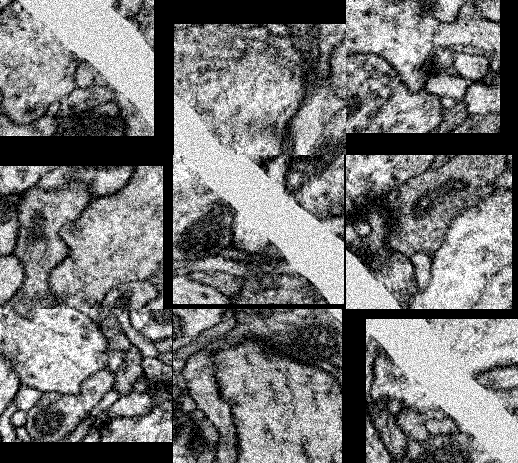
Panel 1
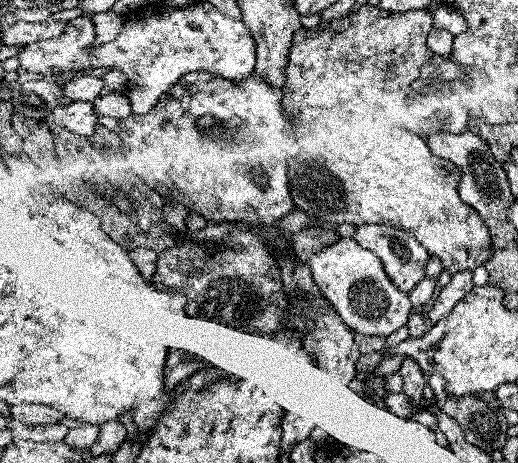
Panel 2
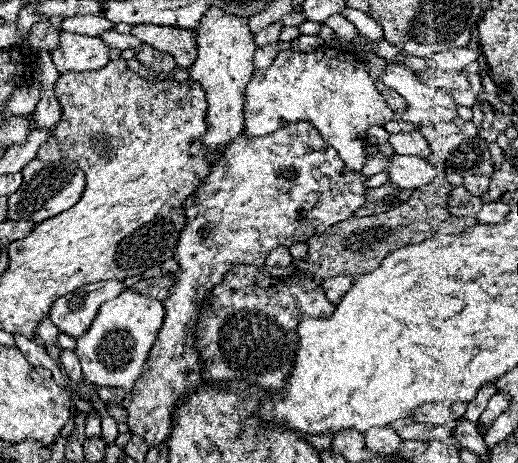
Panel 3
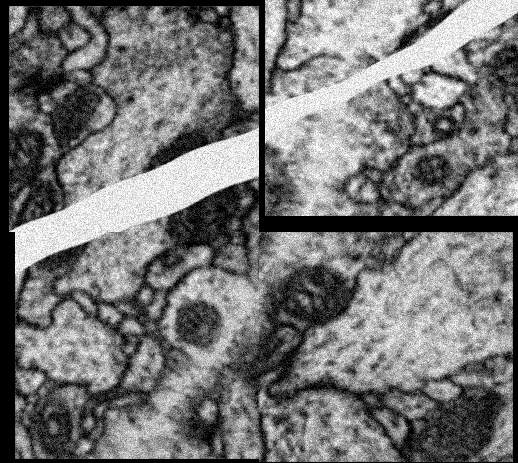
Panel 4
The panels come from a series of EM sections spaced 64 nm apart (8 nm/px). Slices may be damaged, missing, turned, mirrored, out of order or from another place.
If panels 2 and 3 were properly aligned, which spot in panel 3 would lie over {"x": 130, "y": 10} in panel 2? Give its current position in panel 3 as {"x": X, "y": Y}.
{"x": 354, "y": 54}

